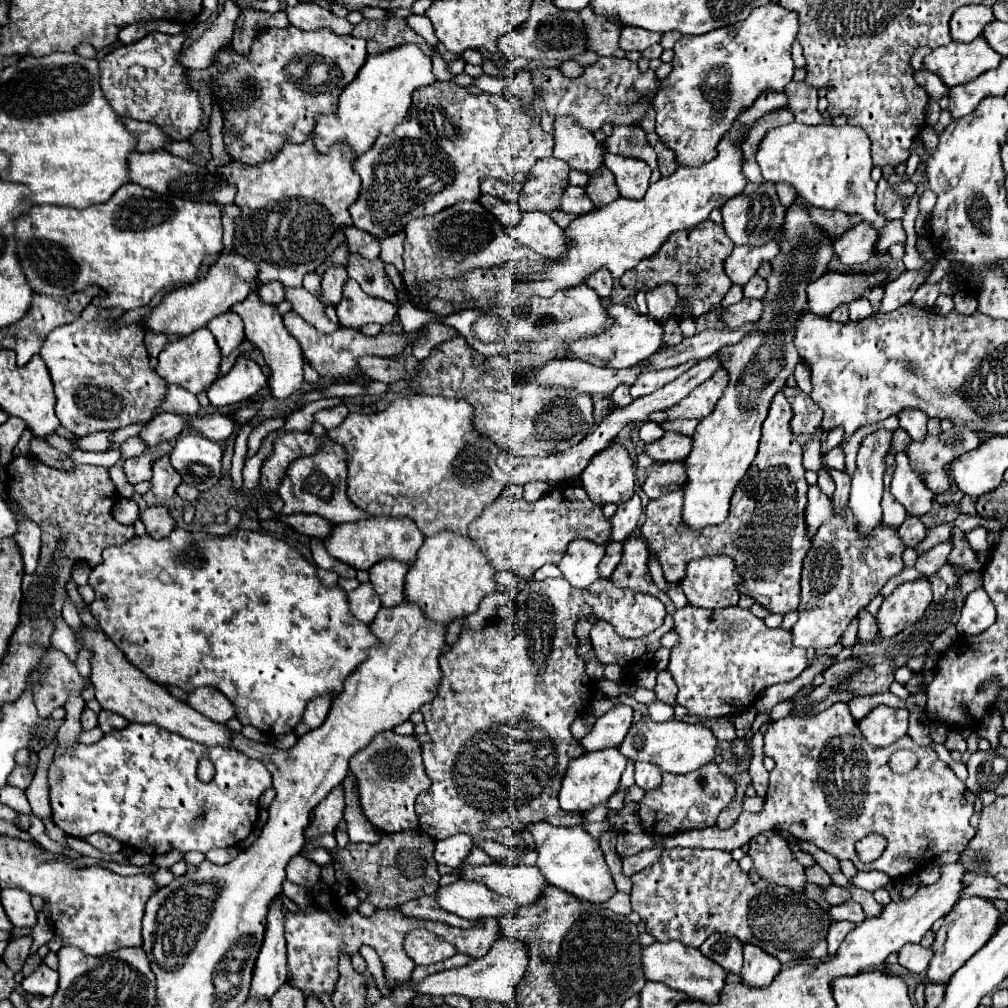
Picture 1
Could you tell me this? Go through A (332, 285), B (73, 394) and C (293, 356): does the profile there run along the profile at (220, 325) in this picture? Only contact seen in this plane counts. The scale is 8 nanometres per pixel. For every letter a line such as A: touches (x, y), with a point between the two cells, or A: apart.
A: apart
B: apart
C: touches (242, 322)

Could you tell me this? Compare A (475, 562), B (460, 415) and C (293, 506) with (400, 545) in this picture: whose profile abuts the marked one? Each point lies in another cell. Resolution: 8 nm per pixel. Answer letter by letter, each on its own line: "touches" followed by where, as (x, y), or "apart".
A: touches (417, 551)
B: touches (402, 516)
C: touches (351, 521)

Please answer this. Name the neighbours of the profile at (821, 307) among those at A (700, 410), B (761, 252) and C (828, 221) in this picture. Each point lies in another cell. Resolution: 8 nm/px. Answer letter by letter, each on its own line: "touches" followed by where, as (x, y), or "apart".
A: apart
B: apart
C: apart

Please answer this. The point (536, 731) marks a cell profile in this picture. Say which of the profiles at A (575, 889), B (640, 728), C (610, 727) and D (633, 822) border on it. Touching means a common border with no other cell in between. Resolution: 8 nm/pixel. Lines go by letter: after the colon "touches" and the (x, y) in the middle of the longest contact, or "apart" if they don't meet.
A: touches (553, 824)
B: apart
C: touches (582, 746)
D: apart

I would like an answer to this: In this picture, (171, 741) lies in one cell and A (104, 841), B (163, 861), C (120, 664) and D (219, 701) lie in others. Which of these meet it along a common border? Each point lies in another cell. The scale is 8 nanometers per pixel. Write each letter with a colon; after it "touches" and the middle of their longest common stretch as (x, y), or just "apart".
A: touches (107, 835)
B: touches (169, 851)
C: touches (180, 735)
D: apart

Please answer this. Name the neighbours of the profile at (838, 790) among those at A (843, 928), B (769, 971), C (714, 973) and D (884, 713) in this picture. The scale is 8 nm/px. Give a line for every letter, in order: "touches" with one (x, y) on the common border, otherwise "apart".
A: apart
B: apart
C: apart
D: touches (865, 737)

